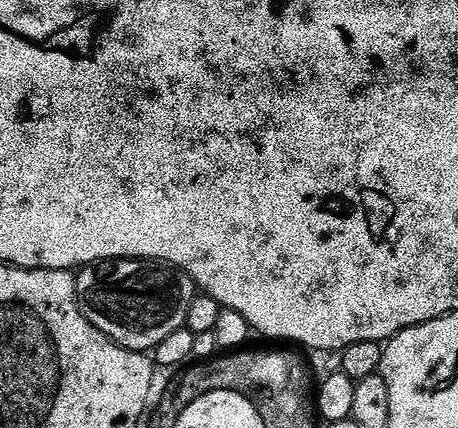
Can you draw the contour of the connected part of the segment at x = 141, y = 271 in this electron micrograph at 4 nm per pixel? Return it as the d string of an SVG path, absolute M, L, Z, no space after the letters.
M124 258L92 265L78 271L79 304L83 315L101 332L105 332L118 346L127 350L140 352L154 351L161 340L173 336L173 332L184 329L189 316L189 308L193 308L193 300L197 297L197 287L193 279L176 266L169 266L159 260L140 260Z

